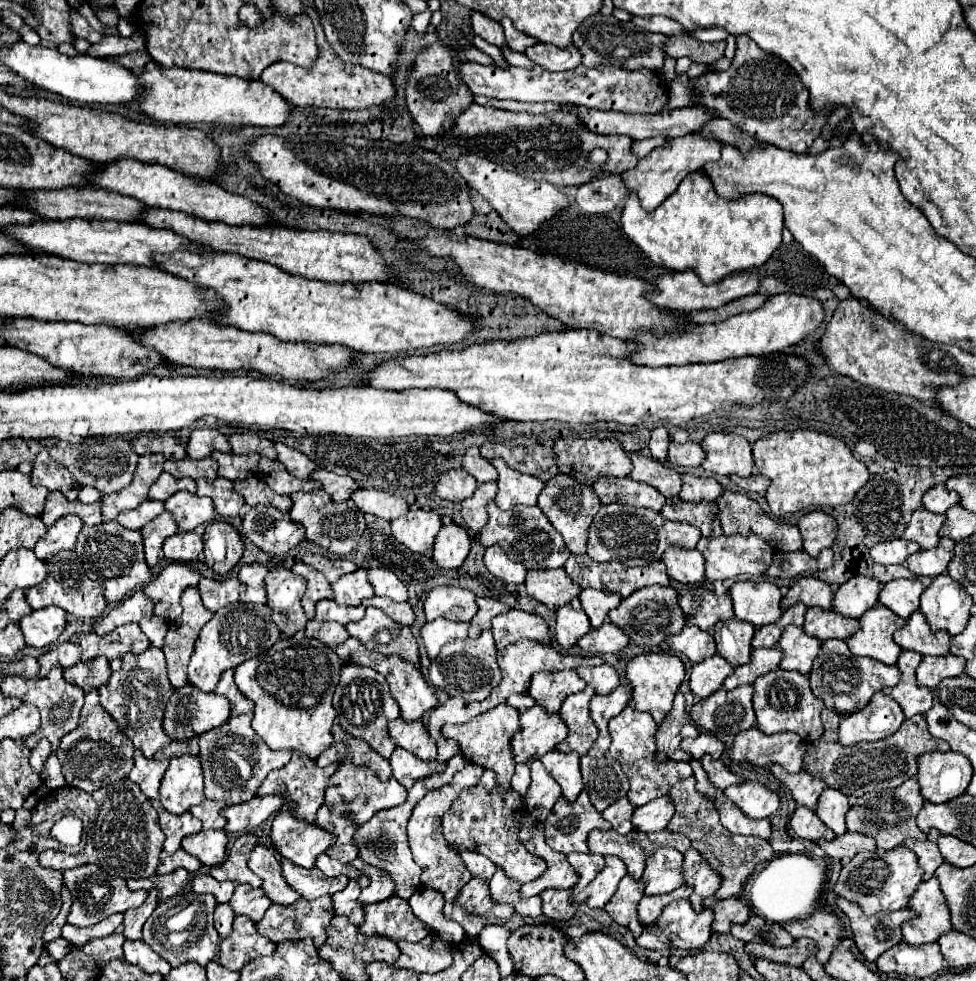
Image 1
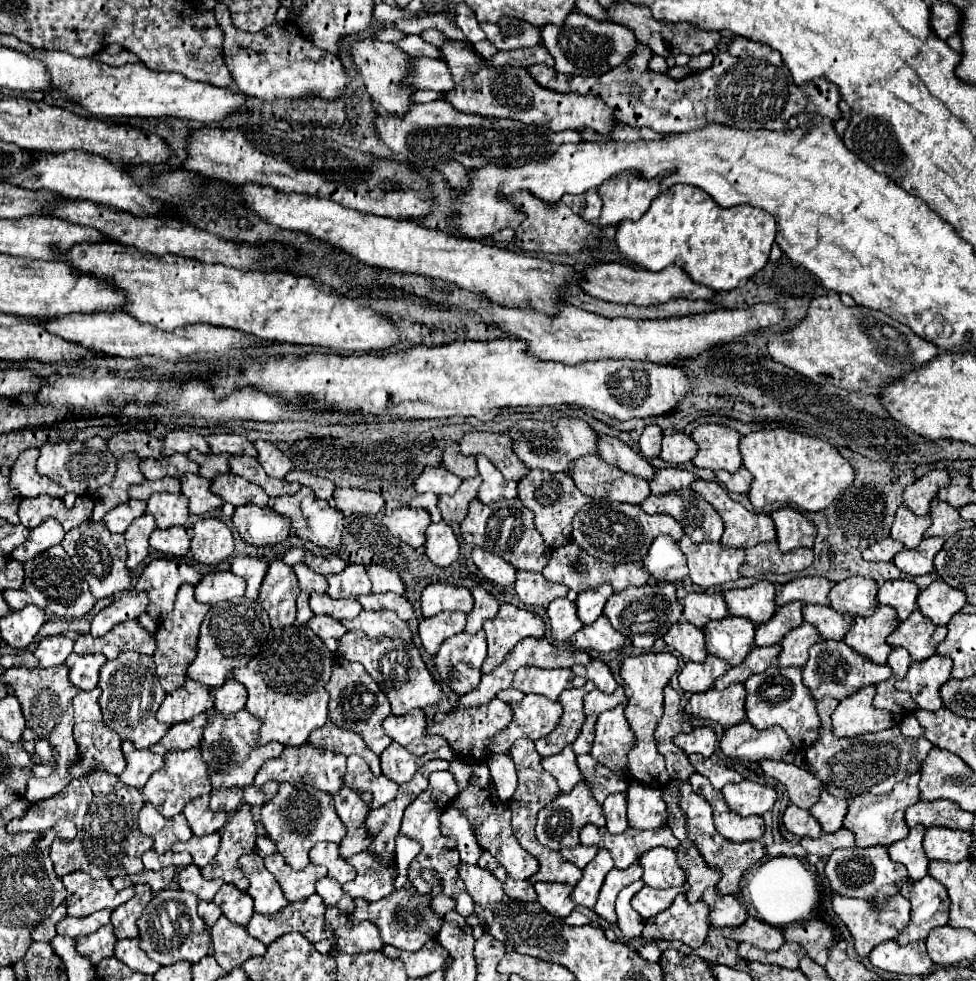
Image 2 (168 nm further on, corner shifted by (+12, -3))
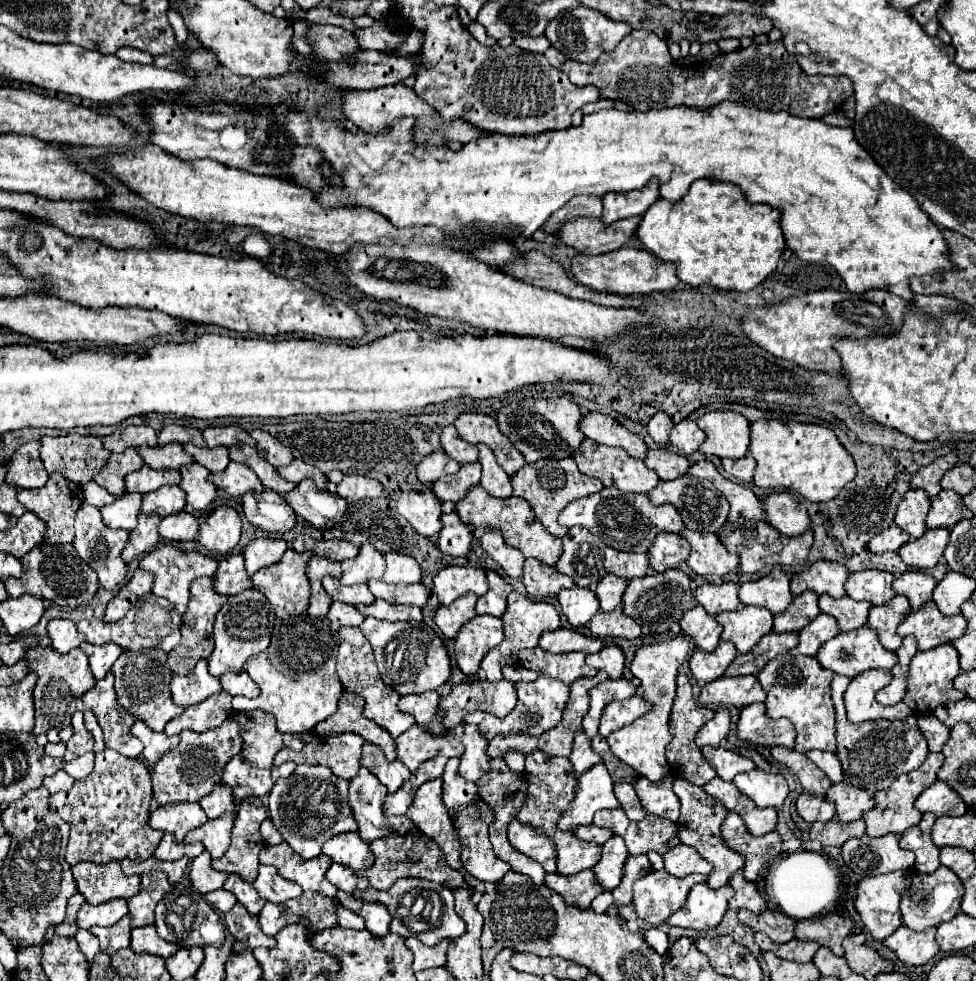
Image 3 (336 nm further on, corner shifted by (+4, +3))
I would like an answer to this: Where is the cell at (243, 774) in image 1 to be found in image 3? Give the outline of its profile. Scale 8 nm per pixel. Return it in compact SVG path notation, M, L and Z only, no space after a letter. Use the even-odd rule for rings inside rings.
M242 711L232 713L232 717L240 723L242 729L242 755L246 757L246 761L254 761L254 765L258 767L272 767L274 755L284 745L300 751L316 737L316 733L298 733L296 737L280 733L276 729L276 717L266 711Z

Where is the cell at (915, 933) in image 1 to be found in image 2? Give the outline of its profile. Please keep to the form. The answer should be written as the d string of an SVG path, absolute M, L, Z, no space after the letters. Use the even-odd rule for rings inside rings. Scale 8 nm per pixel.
M930 875L920 881L906 881L900 895L912 903L912 917L908 927L898 935L898 943L908 945L912 941L926 939L934 927L948 923L948 893L942 883Z

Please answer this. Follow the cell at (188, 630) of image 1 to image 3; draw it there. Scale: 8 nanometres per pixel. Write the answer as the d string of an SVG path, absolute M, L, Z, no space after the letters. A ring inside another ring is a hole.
M198 577L192 581L190 585L190 603L188 603L188 609L184 613L184 623L182 623L182 641L178 647L174 647L170 653L168 653L168 665L172 669L172 673L178 673L178 675L186 675L194 661L198 659L206 659L210 657L212 649L214 649L214 639L212 639L212 625L214 625L214 619L216 619L216 613L220 611L220 607L228 601L226 595L220 595L214 591L214 583L210 577Z

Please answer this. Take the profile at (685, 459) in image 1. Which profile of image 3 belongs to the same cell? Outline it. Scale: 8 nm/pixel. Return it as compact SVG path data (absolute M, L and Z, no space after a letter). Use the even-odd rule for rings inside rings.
M690 419L680 421L680 423L672 429L672 433L670 433L670 443L672 443L678 451L682 451L682 453L686 453L686 455L698 451L698 447L702 445L702 441L704 441L704 431L702 431L694 421L690 421Z

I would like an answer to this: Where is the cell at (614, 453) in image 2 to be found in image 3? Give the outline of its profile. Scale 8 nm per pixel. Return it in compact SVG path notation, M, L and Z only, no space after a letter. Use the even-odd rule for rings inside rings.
M588 413L580 419L580 431L600 443L600 445L610 445L610 447L622 447L634 459L644 459L646 455L646 443L632 431L628 431L624 425L620 425L614 417L608 417L604 413Z

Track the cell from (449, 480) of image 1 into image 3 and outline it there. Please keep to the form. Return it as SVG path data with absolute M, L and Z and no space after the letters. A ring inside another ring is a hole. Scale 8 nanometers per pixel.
M436 449L432 451L430 455L426 455L418 467L416 467L416 473L418 473L418 479L422 483L434 483L438 477L444 477L444 475L452 475L460 469L460 463L454 461L452 457L446 455L446 451L442 449Z

